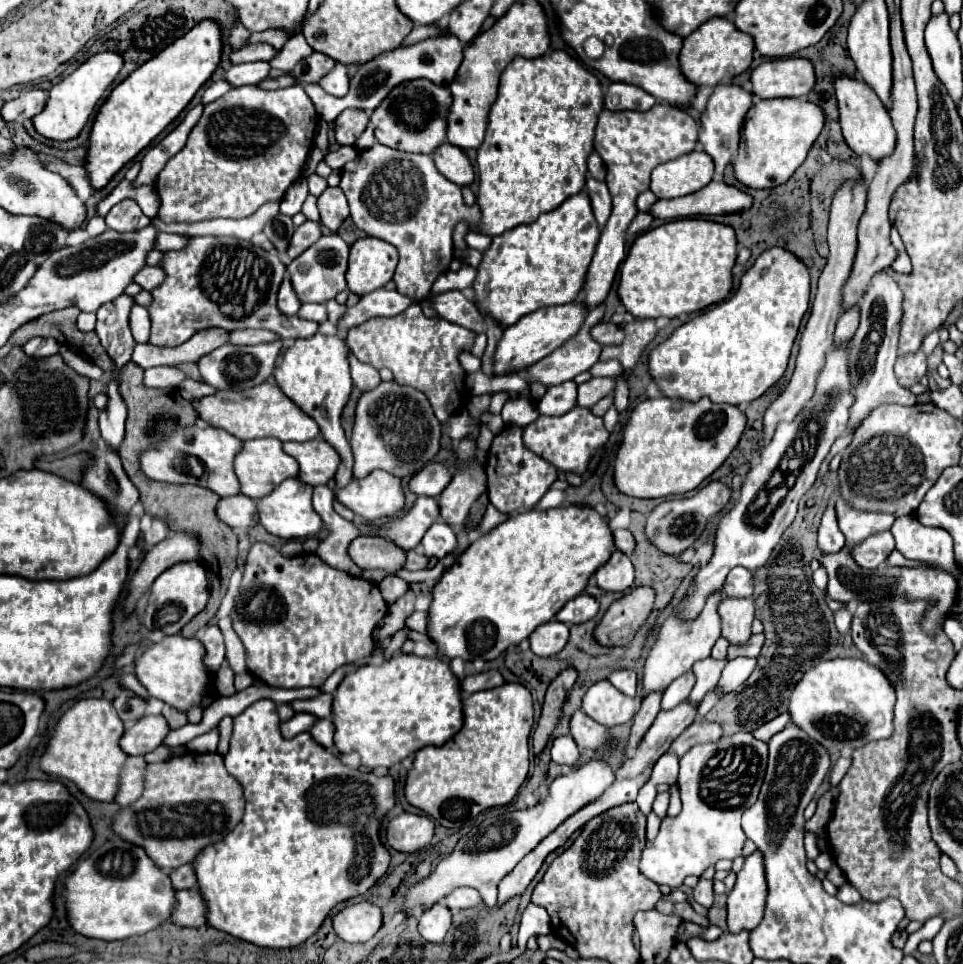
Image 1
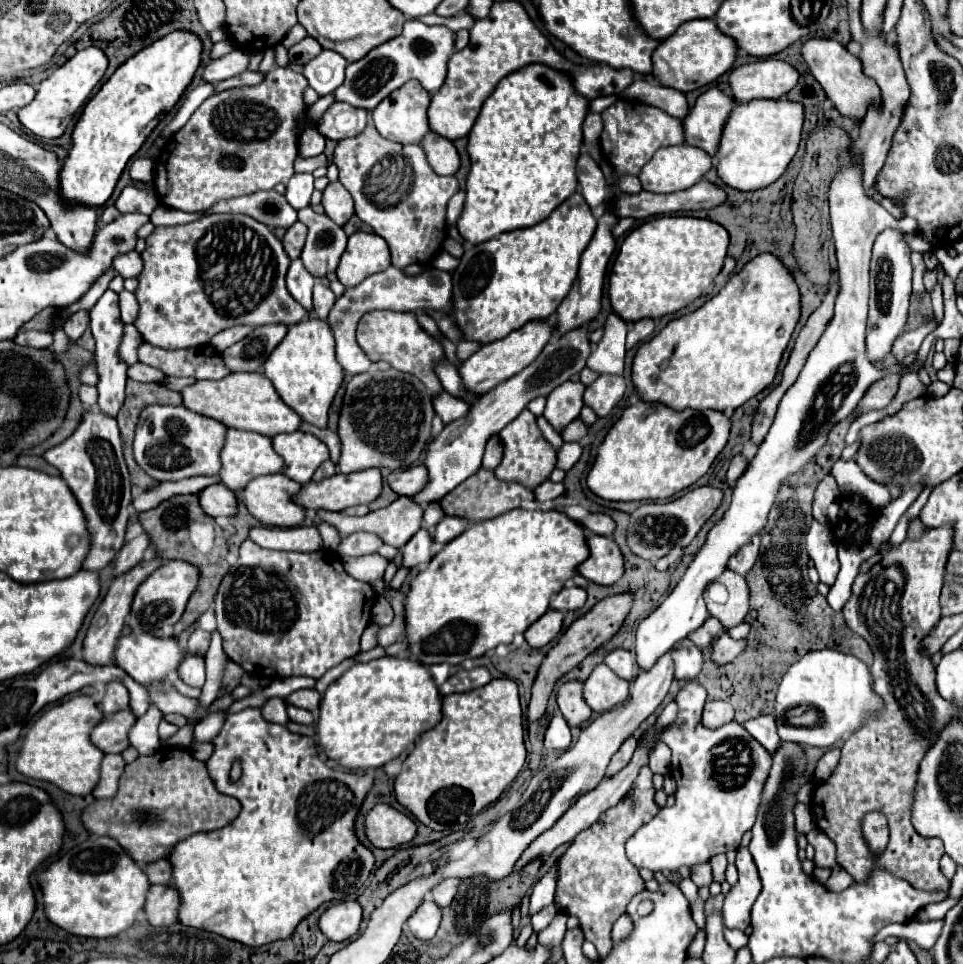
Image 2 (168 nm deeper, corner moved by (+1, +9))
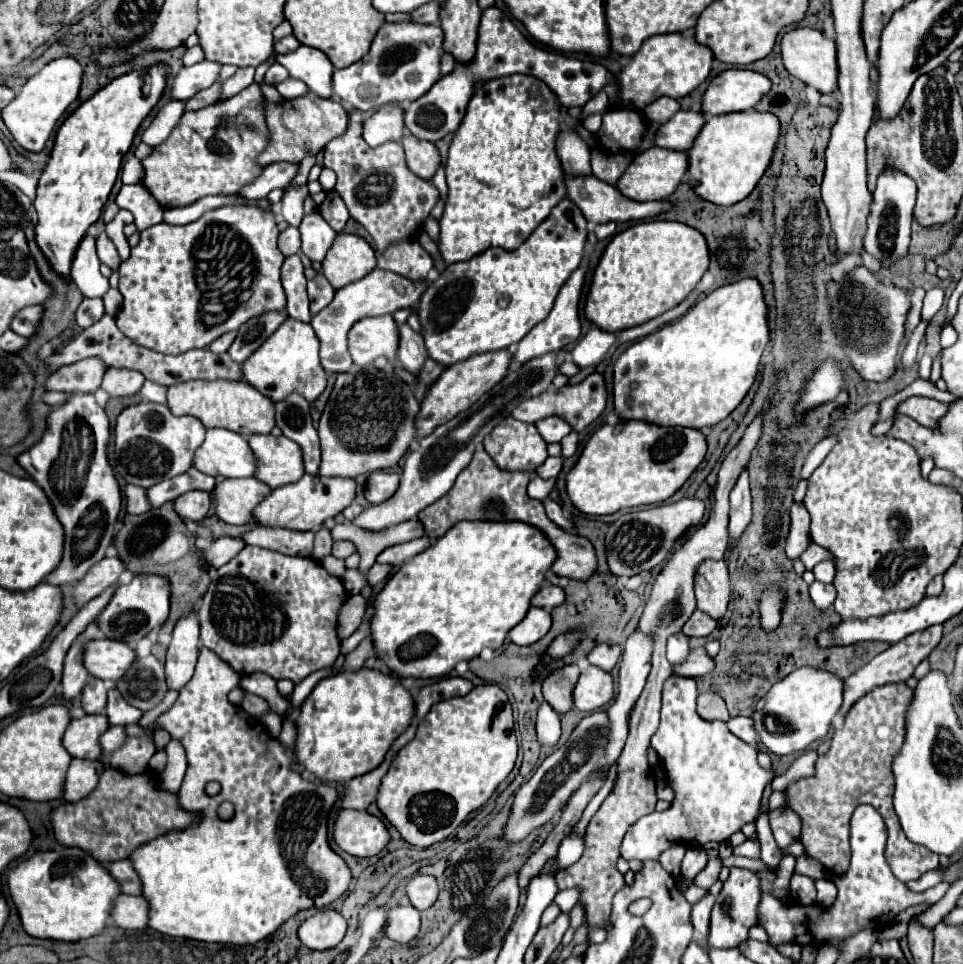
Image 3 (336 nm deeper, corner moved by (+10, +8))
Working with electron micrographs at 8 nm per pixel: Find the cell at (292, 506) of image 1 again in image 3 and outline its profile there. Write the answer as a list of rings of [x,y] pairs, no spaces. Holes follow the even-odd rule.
[[[256,477],[248,479],[224,479],[214,487],[216,515],[232,525],[244,525],[254,521],[254,507],[268,497],[272,489]]]

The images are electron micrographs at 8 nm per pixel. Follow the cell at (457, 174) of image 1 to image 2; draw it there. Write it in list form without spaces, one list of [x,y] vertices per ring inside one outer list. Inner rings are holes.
[[[427,132],[423,138],[421,138],[421,148],[427,156],[427,162],[429,166],[441,174],[441,176],[449,176],[449,174],[455,174],[459,170],[459,154],[453,146],[451,140],[445,140],[441,136],[437,136],[435,132]]]

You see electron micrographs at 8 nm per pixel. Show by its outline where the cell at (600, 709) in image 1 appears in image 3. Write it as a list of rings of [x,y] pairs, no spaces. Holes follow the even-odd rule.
[[[588,665],[576,683],[574,705],[580,711],[596,711],[608,705],[614,697],[614,679],[600,667]]]

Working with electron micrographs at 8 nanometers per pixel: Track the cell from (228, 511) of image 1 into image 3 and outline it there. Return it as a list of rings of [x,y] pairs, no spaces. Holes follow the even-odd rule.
[[[188,491],[176,501],[176,511],[186,521],[202,521],[210,511],[210,493],[206,491]]]

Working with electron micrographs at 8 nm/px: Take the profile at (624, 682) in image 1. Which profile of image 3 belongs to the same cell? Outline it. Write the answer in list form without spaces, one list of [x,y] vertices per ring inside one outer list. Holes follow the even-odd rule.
[[[598,645],[598,647],[594,647],[590,651],[588,661],[592,665],[596,665],[596,667],[600,667],[600,669],[604,669],[604,671],[610,673],[614,669],[614,665],[618,663],[620,655],[622,655],[622,649],[616,647],[616,645],[614,647],[612,645]]]

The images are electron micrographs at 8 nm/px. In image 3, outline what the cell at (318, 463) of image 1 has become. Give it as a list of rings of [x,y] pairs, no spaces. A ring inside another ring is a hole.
[[[250,435],[248,443],[258,459],[256,475],[272,489],[298,481],[304,475],[304,461],[300,445],[288,437],[274,435]]]

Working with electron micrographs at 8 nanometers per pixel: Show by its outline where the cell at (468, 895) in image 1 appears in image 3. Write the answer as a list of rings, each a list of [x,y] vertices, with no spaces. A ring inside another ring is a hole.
[[[418,875],[408,883],[406,893],[408,893],[410,903],[416,909],[424,911],[424,909],[428,909],[428,907],[432,907],[436,903],[440,889],[438,889],[438,883],[436,883],[436,879],[432,875]]]

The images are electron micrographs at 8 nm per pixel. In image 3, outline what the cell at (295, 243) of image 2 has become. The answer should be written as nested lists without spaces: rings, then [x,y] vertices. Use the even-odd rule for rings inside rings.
[[[288,227],[286,231],[280,233],[280,237],[278,237],[278,249],[286,257],[300,251],[300,233],[298,233],[296,227]]]

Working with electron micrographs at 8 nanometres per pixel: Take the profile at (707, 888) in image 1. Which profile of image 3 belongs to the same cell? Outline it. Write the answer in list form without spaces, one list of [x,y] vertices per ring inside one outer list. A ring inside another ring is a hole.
[[[690,847],[682,861],[682,877],[694,879],[706,867],[706,861],[708,861],[708,855],[702,847]]]

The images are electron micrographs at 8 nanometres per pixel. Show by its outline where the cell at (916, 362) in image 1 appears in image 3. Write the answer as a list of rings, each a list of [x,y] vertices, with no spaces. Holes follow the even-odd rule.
[[[940,287],[932,289],[925,294],[921,311],[921,320],[930,321],[936,312],[942,307],[944,301],[944,291]]]

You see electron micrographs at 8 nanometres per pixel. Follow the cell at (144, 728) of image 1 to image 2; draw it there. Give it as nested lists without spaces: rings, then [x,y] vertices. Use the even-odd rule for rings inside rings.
[[[121,710],[113,716],[105,716],[105,720],[101,720],[97,728],[91,730],[89,738],[103,754],[119,754],[129,748],[127,732],[133,724],[135,716],[131,714],[131,710]]]

